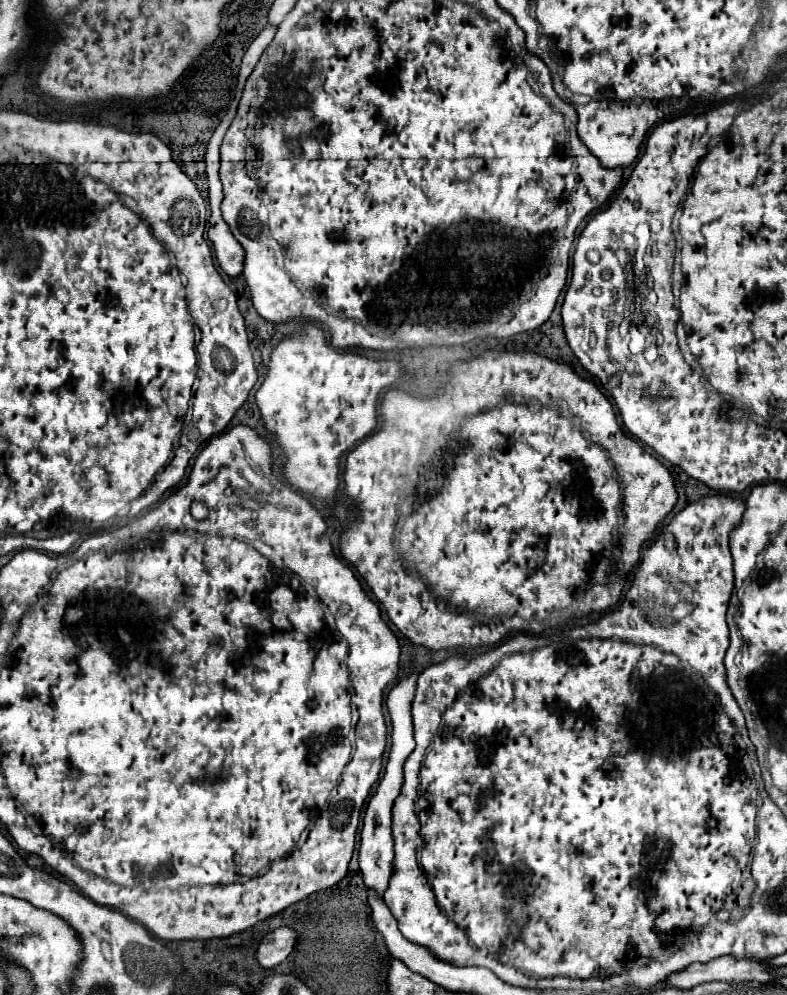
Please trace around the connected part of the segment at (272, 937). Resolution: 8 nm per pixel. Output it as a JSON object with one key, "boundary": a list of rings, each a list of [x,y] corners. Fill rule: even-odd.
{"boundary":[[[278,928],[270,934],[266,934],[256,950],[256,960],[262,968],[270,970],[276,968],[280,962],[284,962],[288,958],[288,954],[292,952],[292,946],[296,942],[296,932],[292,928]]]}

